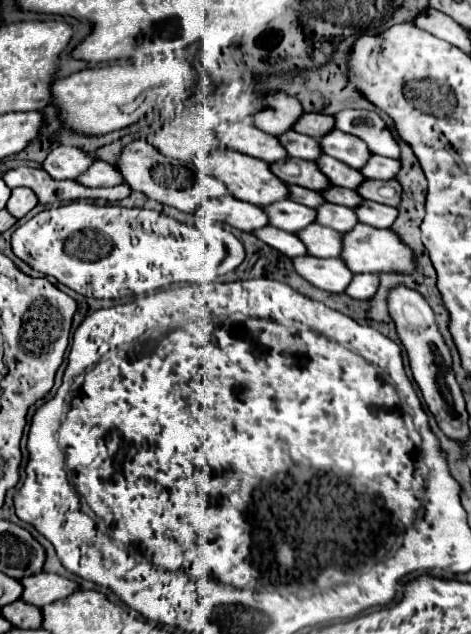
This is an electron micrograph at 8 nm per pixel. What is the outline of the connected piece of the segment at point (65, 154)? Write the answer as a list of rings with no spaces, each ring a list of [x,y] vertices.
[[[57,146],[47,154],[41,168],[53,180],[67,180],[67,178],[71,180],[77,178],[81,172],[85,172],[91,164],[93,156],[89,152],[83,152],[73,146]]]

